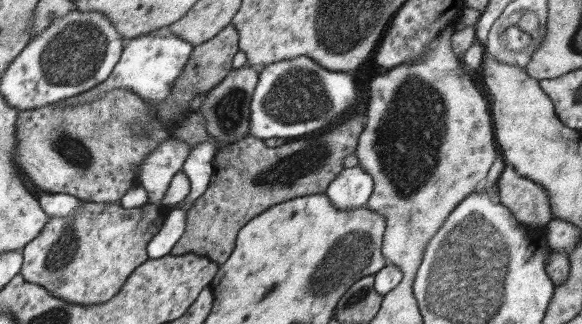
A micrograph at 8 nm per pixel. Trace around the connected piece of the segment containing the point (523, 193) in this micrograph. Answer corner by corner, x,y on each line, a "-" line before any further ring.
513,166
504,167
496,185
497,199
513,212
521,224
543,228
554,218
547,190
518,174

